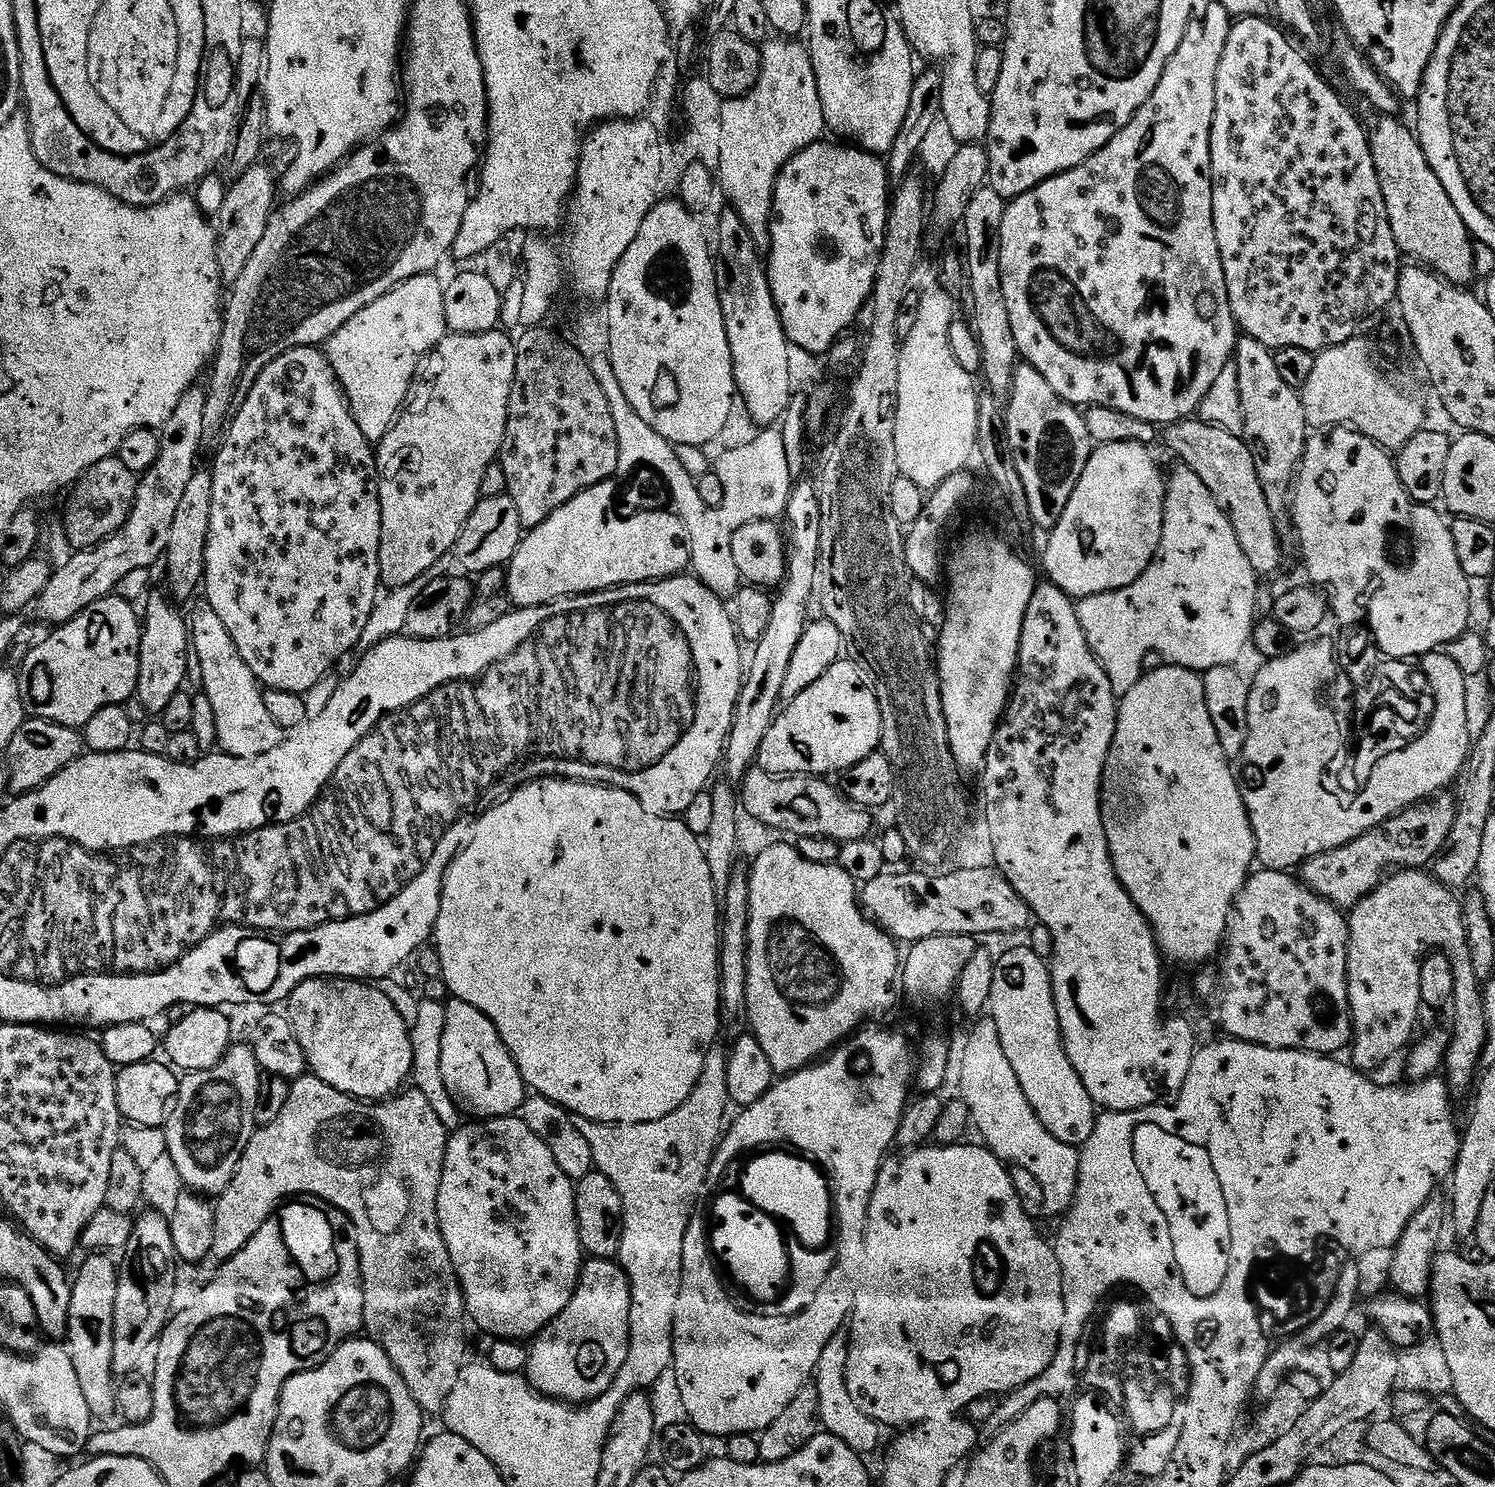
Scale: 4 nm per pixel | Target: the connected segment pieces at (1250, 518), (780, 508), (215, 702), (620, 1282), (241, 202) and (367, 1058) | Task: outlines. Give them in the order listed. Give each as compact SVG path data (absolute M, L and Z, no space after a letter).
M1189 418L1179 421L1167 429L1168 440L1172 448L1181 456L1183 463L1194 471L1206 482L1212 491L1212 497L1228 513L1228 520L1238 534L1238 542L1246 558L1250 558L1250 566L1254 566L1257 574L1276 572L1280 568L1280 532L1274 514L1270 510L1270 502L1266 502L1266 494L1262 494L1262 482L1258 482L1258 470L1254 466L1254 458L1250 454L1247 443L1237 433L1227 432L1216 424L1208 424L1199 418Z
M766 428L761 432L763 433L750 444L734 449L728 458L716 464L716 476L722 488L722 496L711 505L708 512L720 512L720 516L724 516L724 512L732 508L732 516L736 516L736 520L732 520L734 534L752 521L779 519L788 508L794 478L788 468L782 431L778 428Z
M207 602L190 612L190 648L194 660L200 663L200 680L204 683L203 695L210 698L210 706L214 706L214 722L218 722L219 751L229 752L234 756L239 744L257 744L260 748L272 748L279 742L282 729L274 718L270 718L270 710L266 710L264 701L265 689L256 675L242 662L242 654L238 654L238 646L234 646L234 638L230 638L230 630L212 612Z
M585 1259L580 1269L580 1281L562 1314L558 1314L548 1327L544 1336L556 1336L560 1344L568 1344L576 1352L576 1368L592 1368L596 1376L604 1368L617 1368L628 1361L628 1335L630 1334L630 1306L632 1287L628 1275L615 1259Z
M257 162L250 170L246 170L239 178L231 181L228 197L218 217L216 249L222 266L228 264L243 266L250 262L250 254L254 254L258 242L262 242L262 234L266 234L268 220L272 217L274 205L277 203L275 200L276 176L264 162Z
M315 976L313 980L304 980L288 995L286 1001L286 1015L294 1026L294 1034L302 1046L302 1050L308 1059L308 1067L319 1080L326 1082L326 1086L334 1086L347 1096L354 1096L357 1100L365 1102L383 1102L399 1093L405 1087L406 1081L412 1075L412 1034L406 1022L402 1020L394 1003L383 993L375 983L363 980L346 980L342 976Z

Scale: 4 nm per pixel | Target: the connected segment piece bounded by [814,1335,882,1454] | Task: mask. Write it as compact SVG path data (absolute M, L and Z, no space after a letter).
M835 1335L832 1343L826 1350L822 1350L822 1358L818 1358L814 1373L814 1383L818 1392L820 1403L819 1423L823 1431L832 1436L842 1438L850 1450L861 1454L872 1452L880 1444L881 1425L869 1418L862 1410L858 1410L858 1402L850 1398L850 1390L846 1386L846 1358L848 1357L848 1344L843 1335Z

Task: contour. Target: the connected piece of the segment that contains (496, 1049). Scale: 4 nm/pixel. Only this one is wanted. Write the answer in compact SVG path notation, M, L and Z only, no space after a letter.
M452 998L446 1004L446 1030L442 1034L442 1082L446 1082L446 1090L452 1095L453 1100L461 1109L464 1108L468 1112L473 1112L476 1118L491 1118L493 1116L510 1116L519 1113L524 1107L526 1099L526 1085L522 1074L518 1070L518 1066L514 1062L514 1058L510 1054L510 1050L502 1042L502 1038L498 1034L498 1030L494 1026L494 1022L486 1015L482 1014L474 1006L470 1006L466 1002Z

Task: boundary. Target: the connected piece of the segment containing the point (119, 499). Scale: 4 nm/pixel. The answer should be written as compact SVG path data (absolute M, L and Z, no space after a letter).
M119 455L107 456L102 462L90 466L84 475L72 485L68 509L64 512L64 536L69 549L92 548L110 534L117 532L128 521L136 504L138 473L130 470Z

